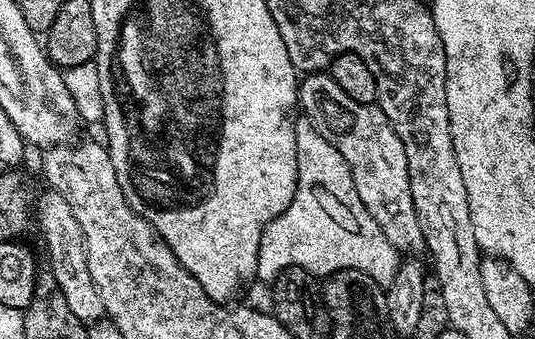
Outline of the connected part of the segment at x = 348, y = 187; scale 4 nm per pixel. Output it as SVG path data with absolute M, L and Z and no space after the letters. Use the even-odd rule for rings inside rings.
M300 115L296 123L296 158L298 159L298 183L294 199L280 217L275 217L264 229L262 243L258 247L257 278L271 283L283 270L290 267L302 267L307 273L317 278L327 278L329 273L337 273L343 269L357 269L385 287L392 282L400 262L399 252L387 244L370 211L362 207L362 199L358 199L358 191L354 191L354 183L350 175L350 167L346 159L336 148L316 130L315 125L307 117Z

